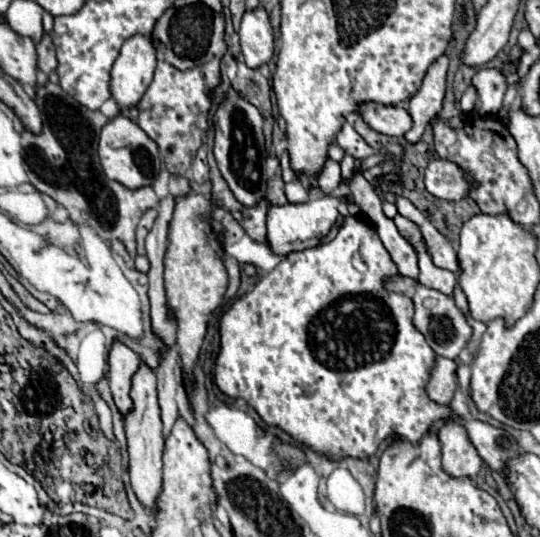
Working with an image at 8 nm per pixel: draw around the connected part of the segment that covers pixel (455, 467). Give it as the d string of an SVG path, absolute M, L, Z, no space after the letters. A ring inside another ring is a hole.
M446 422L438 430L438 440L442 444L442 468L452 478L476 478L482 460L468 440L466 430L456 422Z

